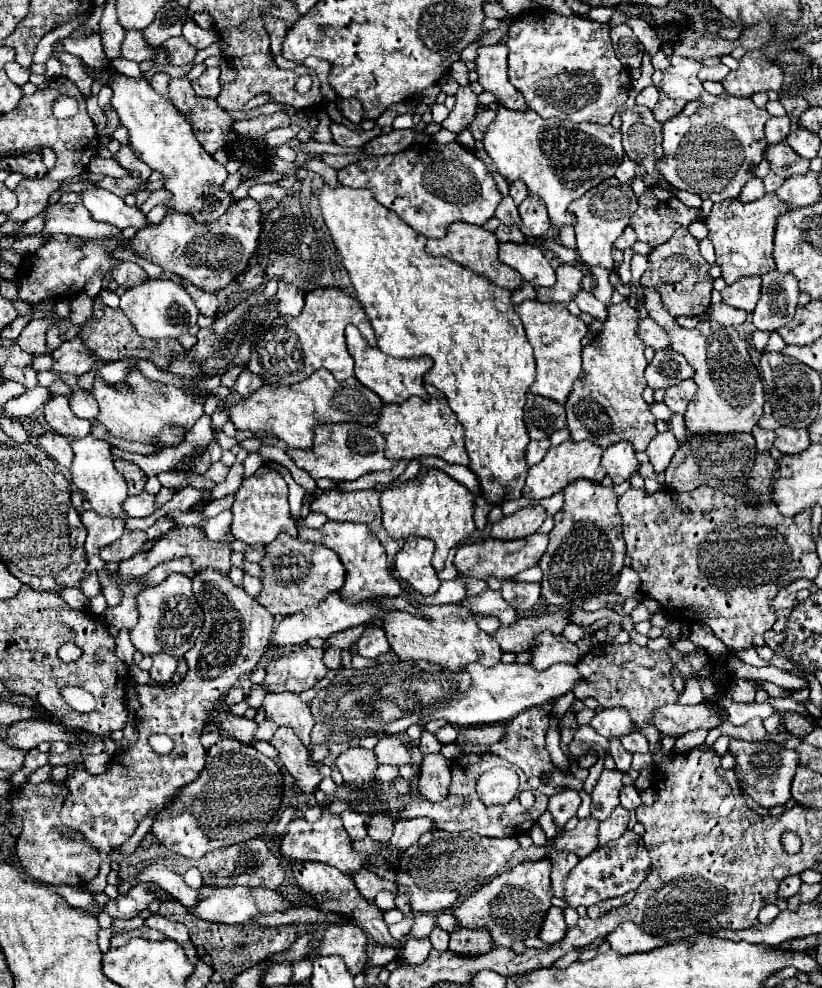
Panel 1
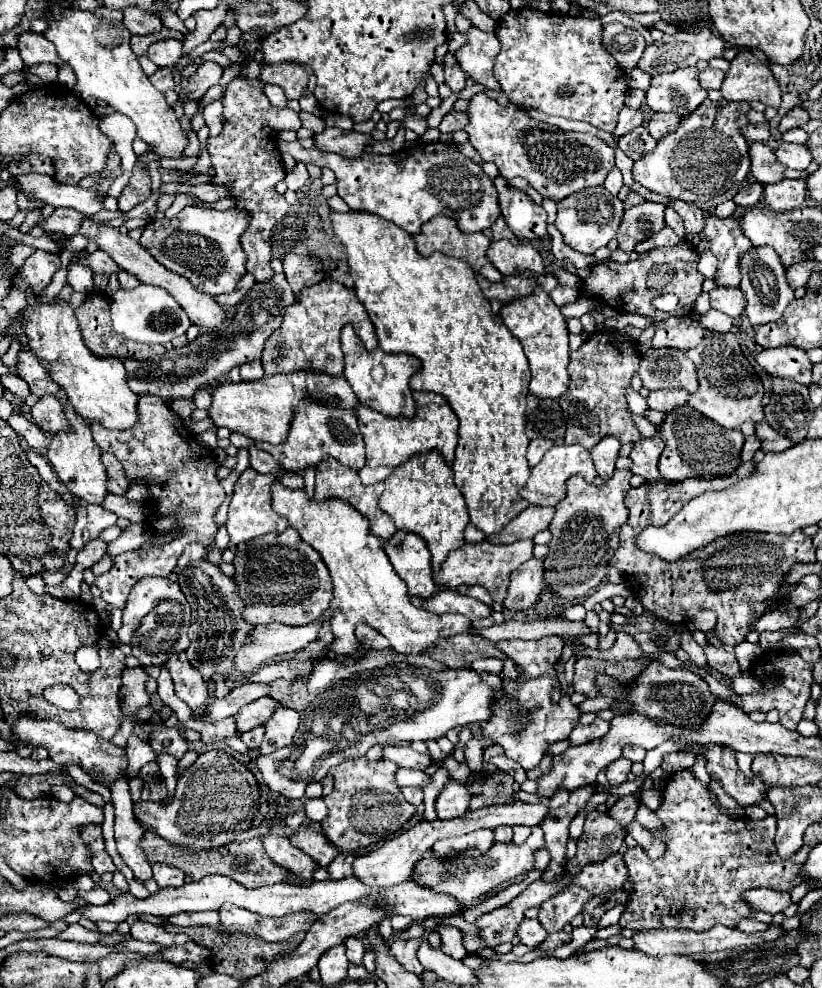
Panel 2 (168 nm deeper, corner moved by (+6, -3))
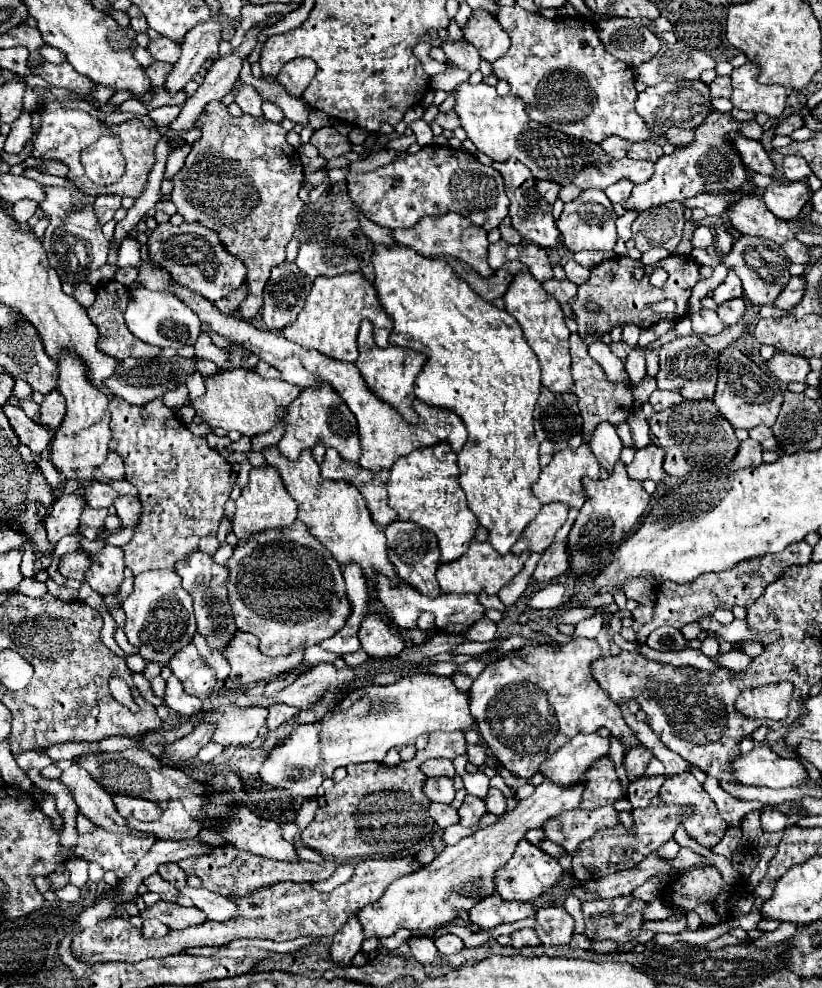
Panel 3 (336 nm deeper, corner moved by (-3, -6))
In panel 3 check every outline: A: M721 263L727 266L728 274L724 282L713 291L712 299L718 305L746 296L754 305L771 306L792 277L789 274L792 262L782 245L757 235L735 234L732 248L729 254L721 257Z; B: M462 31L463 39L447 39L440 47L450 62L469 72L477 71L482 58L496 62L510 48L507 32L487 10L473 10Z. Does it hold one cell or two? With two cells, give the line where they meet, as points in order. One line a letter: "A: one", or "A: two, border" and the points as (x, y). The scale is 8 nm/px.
A: two, border (728, 269), (738, 277), (744, 295)
B: two, border (463, 39), (476, 48), (481, 58)

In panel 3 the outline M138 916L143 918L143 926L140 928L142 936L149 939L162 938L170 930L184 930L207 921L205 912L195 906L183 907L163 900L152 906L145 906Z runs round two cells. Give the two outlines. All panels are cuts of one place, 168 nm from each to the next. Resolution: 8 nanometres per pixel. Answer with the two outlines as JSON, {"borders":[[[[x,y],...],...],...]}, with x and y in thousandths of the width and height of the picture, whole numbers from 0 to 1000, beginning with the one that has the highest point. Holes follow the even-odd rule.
{"borders":[[[[193,911],[185,917],[176,917],[170,925],[174,930],[189,929],[201,935],[207,941],[224,941],[230,937],[246,935],[252,932],[249,923],[235,917],[235,919],[223,918],[212,913],[200,913]]],[[[189,929],[174,930],[174,937],[172,937],[170,942],[173,947],[181,950],[197,949],[206,944],[206,939],[197,935],[195,931]]]]}

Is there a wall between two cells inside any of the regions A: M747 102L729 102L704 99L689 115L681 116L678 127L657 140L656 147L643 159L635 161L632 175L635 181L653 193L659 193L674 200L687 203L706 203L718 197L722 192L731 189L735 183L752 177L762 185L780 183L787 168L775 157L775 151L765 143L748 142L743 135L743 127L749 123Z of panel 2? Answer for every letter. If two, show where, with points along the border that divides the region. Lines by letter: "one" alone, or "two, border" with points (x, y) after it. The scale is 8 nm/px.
A: two, border (749, 142), (747, 152), (750, 162), (750, 176)

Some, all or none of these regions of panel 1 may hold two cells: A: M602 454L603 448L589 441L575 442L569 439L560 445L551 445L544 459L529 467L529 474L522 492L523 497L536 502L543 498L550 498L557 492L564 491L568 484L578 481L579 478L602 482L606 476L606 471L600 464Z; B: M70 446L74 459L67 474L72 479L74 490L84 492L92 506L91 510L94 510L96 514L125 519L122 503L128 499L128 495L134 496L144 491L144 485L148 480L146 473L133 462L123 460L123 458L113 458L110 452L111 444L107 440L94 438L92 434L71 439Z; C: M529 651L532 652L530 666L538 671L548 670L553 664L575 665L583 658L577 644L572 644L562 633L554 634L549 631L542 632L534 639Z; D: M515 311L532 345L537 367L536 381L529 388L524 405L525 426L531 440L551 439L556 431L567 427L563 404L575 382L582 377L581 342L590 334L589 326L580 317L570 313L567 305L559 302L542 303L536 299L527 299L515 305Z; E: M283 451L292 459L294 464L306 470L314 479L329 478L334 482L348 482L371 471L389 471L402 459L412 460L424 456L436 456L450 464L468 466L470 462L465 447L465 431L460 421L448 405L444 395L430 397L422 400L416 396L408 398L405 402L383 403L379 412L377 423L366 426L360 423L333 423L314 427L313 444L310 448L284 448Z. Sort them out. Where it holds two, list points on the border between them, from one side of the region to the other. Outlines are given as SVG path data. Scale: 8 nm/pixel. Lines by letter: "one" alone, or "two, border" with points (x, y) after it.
A: one
B: two, border (115, 459), (114, 466), (123, 476), (128, 494)
C: one
D: two, border (529, 393), (549, 397), (562, 404)
E: two, border (374, 426), (384, 440), (383, 453), (388, 458), (396, 461)

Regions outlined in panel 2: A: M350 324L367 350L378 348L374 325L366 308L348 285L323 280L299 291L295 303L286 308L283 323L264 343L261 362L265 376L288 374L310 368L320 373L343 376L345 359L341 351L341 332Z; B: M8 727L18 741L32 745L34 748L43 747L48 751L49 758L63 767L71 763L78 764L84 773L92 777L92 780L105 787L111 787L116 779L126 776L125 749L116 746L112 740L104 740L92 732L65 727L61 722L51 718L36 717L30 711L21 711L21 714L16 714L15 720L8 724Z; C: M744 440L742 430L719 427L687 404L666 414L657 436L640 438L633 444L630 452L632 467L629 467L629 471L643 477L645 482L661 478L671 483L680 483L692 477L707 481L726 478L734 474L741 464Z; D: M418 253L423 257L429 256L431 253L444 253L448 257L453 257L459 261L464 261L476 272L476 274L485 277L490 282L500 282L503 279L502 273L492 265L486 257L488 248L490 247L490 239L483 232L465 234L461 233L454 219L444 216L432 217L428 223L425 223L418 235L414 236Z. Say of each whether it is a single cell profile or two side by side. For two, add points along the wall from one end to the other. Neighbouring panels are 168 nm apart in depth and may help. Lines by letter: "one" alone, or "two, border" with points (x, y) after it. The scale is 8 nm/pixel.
A: one
B: one
C: two, border (657, 436), (665, 443), (657, 464), (661, 477)
D: one

